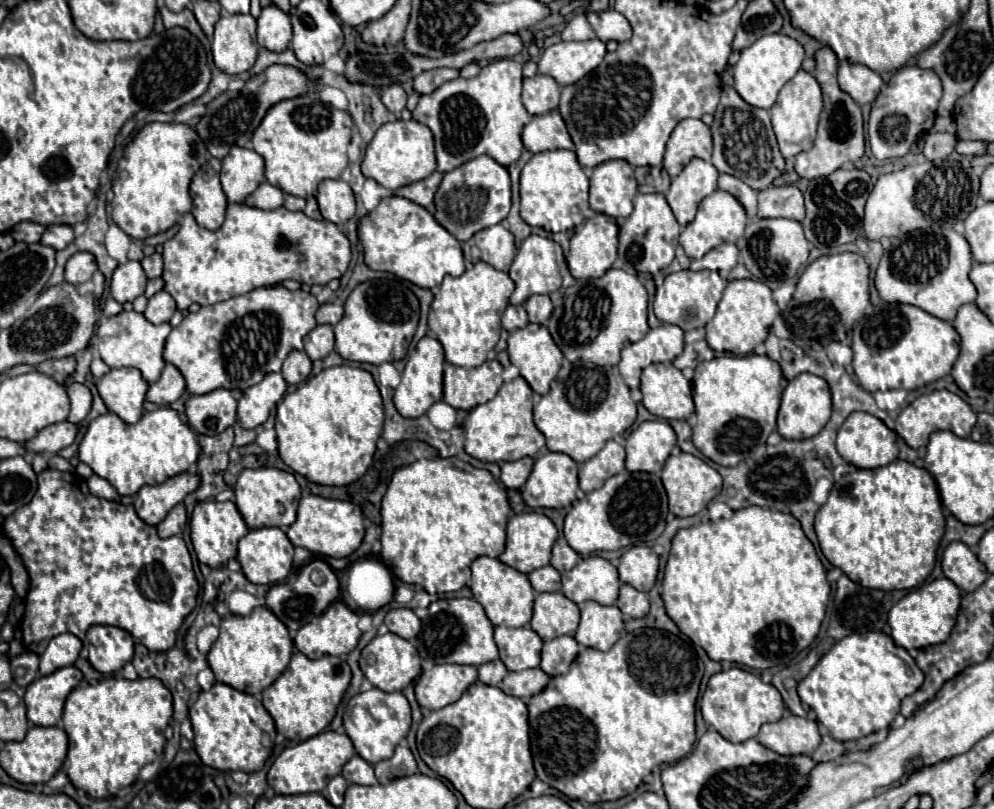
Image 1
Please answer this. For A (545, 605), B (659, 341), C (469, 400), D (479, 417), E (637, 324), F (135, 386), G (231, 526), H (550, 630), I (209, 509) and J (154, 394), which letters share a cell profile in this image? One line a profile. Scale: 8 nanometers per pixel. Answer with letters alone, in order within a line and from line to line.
A H
B
C
D
E
F
G I
J

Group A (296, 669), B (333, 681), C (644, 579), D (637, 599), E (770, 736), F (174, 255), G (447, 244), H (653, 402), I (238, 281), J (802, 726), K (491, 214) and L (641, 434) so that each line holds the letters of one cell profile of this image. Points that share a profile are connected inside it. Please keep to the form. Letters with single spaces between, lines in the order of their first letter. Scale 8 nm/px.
A B
C
D
E J
F I
G
H
K
L

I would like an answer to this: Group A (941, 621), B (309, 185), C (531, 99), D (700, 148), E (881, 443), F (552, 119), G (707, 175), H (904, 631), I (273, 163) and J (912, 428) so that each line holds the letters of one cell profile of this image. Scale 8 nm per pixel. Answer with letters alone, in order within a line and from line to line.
A H
B I
C
D
E
F
G
J

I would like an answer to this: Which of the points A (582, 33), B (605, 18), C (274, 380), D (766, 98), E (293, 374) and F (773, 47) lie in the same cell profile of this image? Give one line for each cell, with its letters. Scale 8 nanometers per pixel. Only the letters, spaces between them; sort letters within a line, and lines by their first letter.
A
B
C
D F
E

